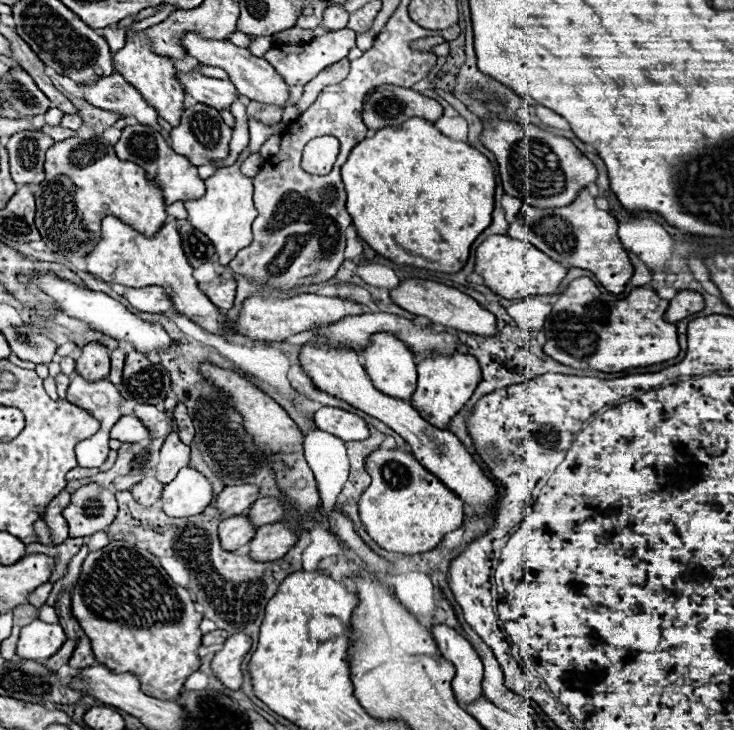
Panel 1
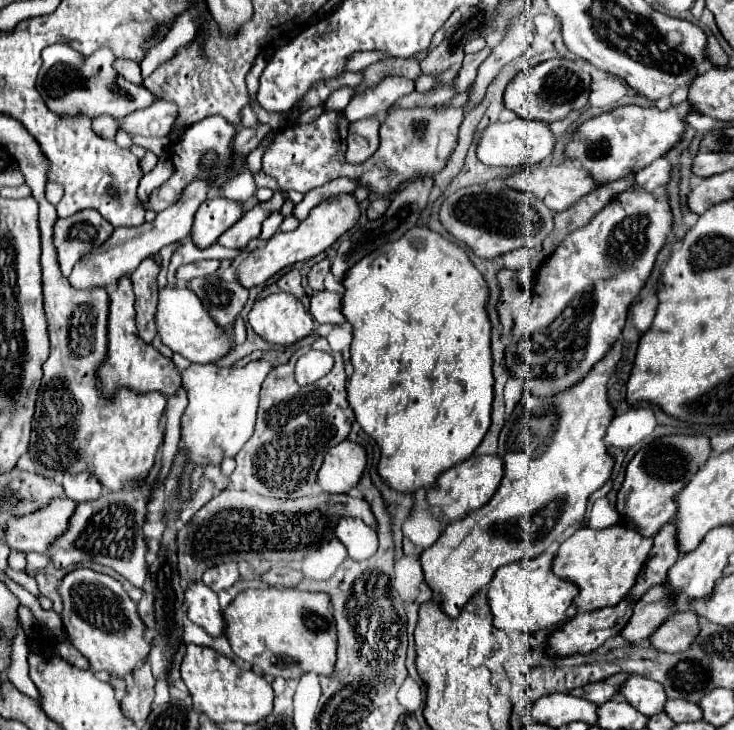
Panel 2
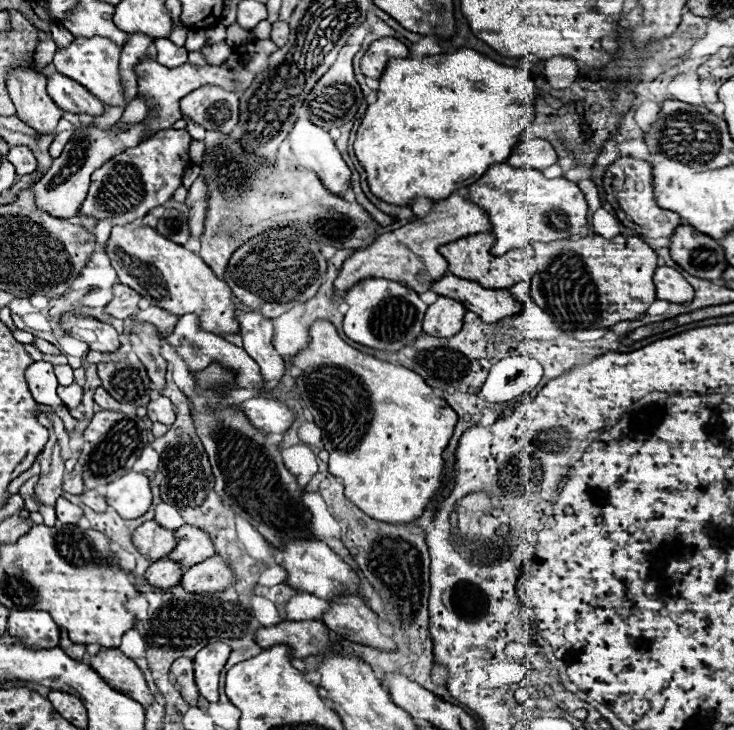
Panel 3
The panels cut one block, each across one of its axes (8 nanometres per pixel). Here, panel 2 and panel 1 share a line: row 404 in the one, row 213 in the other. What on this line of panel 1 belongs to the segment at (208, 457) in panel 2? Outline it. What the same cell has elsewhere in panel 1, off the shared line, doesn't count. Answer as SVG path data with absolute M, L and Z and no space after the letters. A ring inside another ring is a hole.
M238 160L234 166L218 170L214 176L206 180L206 194L202 198L184 202L190 224L210 238L210 242L216 248L218 262L222 266L226 266L236 256L238 250L246 248L252 242L250 226L258 216L252 202L252 178L240 172L240 164L242 160Z

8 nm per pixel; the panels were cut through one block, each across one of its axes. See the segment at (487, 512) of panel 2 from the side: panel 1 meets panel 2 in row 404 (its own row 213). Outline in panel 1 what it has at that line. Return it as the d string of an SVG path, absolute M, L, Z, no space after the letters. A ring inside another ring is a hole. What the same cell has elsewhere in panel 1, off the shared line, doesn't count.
M584 188L574 204L566 208L530 208L530 204L524 204L510 224L508 236L532 242L538 250L566 266L590 270L608 292L620 294L632 278L634 266L616 236L616 218L610 212L596 208L594 200L596 198Z

